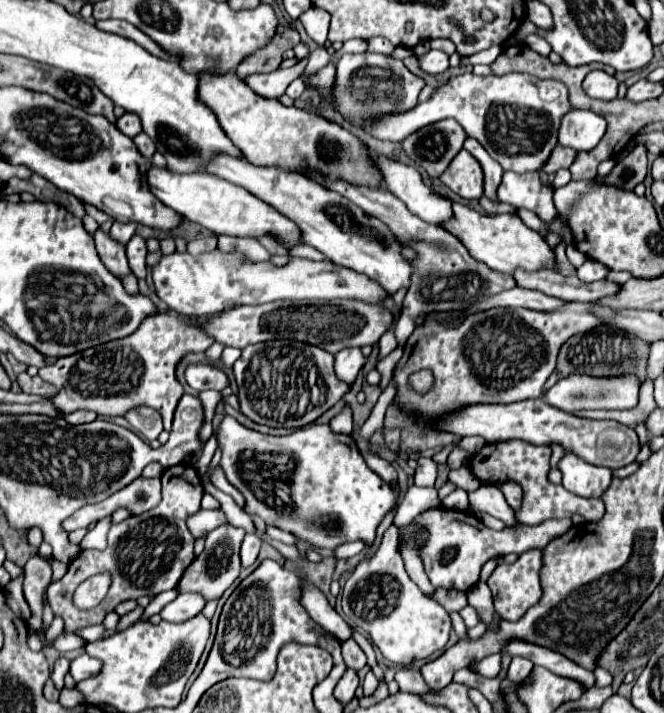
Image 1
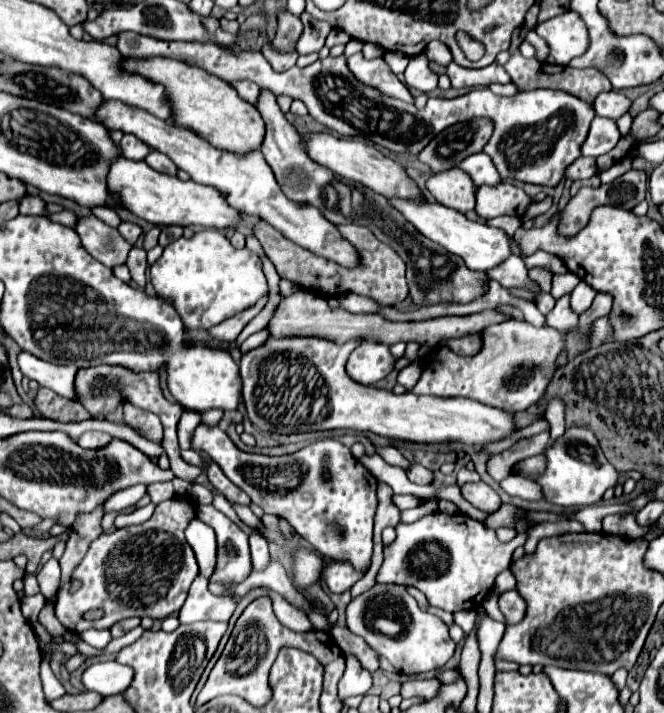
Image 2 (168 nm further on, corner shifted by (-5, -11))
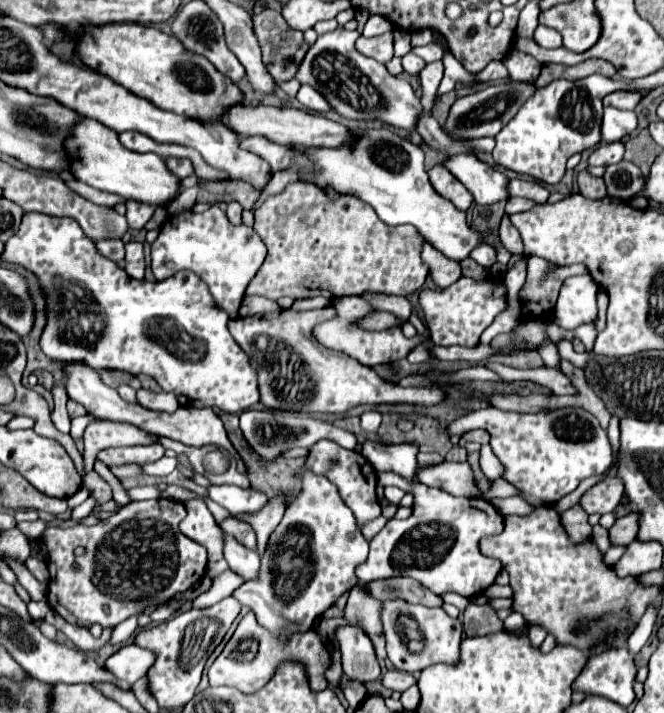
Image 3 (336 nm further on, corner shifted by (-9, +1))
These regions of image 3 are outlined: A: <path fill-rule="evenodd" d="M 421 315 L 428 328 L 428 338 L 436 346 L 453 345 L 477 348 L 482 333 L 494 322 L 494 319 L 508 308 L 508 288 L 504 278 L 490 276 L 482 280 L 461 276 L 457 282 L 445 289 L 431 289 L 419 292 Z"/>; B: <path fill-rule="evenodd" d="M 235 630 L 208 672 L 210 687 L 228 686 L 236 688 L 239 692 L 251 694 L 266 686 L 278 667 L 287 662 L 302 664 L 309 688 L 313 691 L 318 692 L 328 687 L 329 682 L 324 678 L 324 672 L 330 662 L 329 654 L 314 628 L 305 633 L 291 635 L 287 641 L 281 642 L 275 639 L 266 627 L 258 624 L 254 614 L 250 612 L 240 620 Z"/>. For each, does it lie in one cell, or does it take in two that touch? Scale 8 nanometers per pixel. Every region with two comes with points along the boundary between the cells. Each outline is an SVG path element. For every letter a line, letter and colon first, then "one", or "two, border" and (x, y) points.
A: one
B: one

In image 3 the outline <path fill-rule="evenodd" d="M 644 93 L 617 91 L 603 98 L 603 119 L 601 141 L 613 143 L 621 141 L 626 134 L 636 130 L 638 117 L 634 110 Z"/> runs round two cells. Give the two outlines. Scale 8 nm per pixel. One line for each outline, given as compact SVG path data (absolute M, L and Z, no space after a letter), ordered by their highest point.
M617 91L603 98L603 107L614 107L617 110L634 111L644 93Z
M603 107L601 141L613 143L621 141L626 134L636 130L638 117L634 111L617 110L614 107Z

